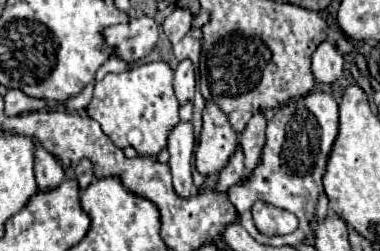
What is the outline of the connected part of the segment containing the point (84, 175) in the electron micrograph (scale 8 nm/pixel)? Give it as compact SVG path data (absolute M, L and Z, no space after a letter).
M82 159L76 167L76 179L80 183L80 189L84 191L94 181L94 165L90 159Z

